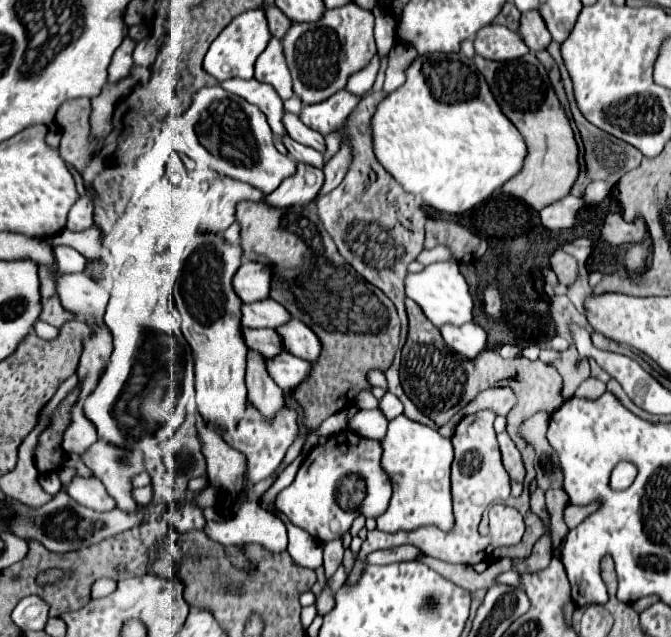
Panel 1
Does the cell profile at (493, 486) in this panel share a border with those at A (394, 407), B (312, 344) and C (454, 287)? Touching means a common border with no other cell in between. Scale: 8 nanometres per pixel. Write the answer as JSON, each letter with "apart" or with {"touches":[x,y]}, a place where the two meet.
{"A":"apart","B":"apart","C":"apart"}

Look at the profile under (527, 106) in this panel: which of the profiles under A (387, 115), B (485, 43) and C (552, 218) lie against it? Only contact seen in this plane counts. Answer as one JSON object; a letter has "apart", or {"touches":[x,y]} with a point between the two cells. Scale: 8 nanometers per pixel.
{"A":{"touches":[506,117]},"B":{"touches":[500,60]},"C":{"touches":[555,201]}}

